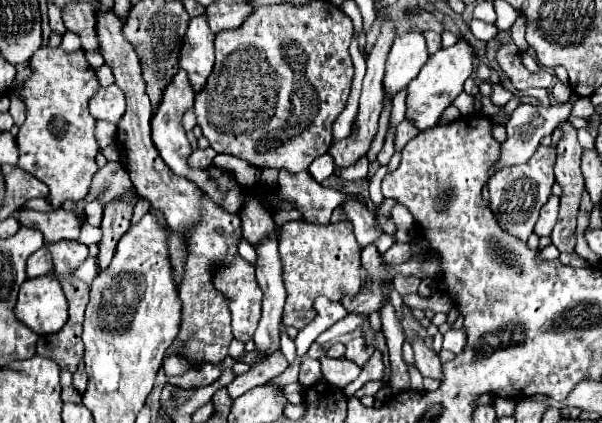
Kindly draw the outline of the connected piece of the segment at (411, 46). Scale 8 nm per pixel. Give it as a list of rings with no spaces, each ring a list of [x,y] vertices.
[[[413,27],[397,35],[385,67],[385,93],[391,97],[411,79],[415,79],[427,61],[427,43],[423,31]]]

